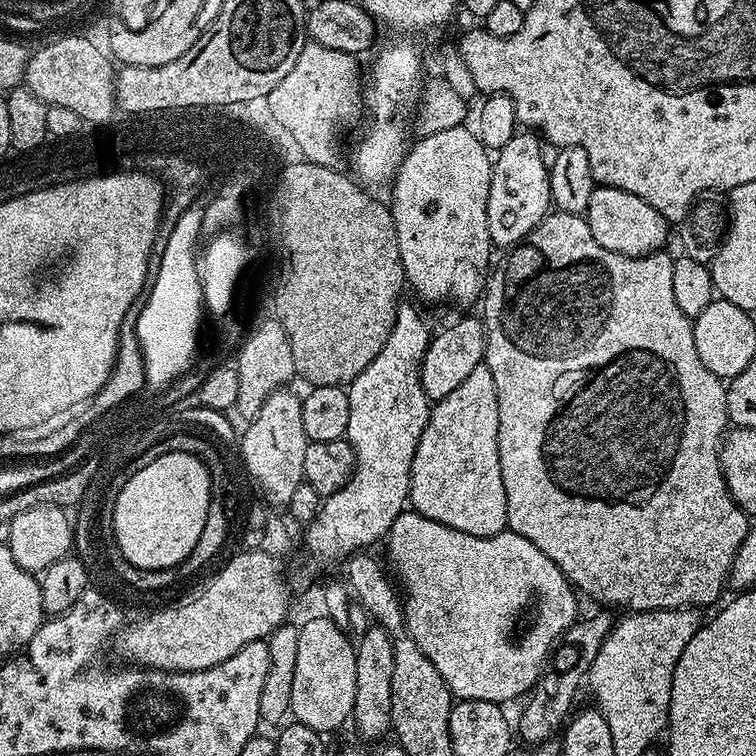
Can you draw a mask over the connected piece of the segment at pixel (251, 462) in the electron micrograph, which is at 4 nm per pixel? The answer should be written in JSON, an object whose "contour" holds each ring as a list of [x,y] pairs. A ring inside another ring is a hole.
{"contour":[[[292,390],[272,392],[270,398],[258,410],[255,420],[243,429],[239,437],[239,453],[243,457],[243,467],[256,479],[263,499],[269,505],[287,506],[298,485],[304,483],[304,461],[306,446],[310,443],[306,430],[302,430],[301,397]]]}

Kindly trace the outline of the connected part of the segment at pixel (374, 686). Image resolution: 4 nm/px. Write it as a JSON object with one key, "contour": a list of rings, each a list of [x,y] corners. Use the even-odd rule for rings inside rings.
{"contour":[[[370,626],[354,644],[358,682],[354,690],[354,710],[351,719],[356,720],[361,741],[376,742],[392,732],[392,683],[394,682],[394,646],[390,634],[379,626]]]}

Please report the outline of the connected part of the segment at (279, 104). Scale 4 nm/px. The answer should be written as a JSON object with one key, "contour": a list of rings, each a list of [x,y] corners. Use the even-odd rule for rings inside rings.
{"contour":[[[309,41],[298,56],[298,60],[290,72],[278,82],[278,86],[270,92],[272,110],[278,116],[281,125],[286,124],[288,134],[294,135],[302,150],[310,156],[310,164],[335,167],[340,156],[338,152],[338,124],[354,119],[362,106],[362,94],[358,92],[358,64],[353,53],[331,50],[321,44]]]}

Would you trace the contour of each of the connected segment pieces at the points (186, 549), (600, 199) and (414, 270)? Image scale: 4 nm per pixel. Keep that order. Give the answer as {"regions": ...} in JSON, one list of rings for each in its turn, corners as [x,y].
{"regions":[[[[186,452],[162,454],[152,468],[139,469],[117,496],[110,527],[122,554],[134,566],[161,571],[183,565],[194,550],[206,523],[211,502],[211,478],[207,465]]],[[[598,186],[590,194],[590,206],[586,213],[590,226],[590,234],[594,234],[594,242],[611,252],[623,256],[648,256],[651,252],[659,252],[668,240],[670,222],[650,202],[642,202],[634,194],[626,194],[626,190]]],[[[468,126],[421,135],[419,139],[417,144],[415,141],[409,147],[390,184],[390,207],[394,230],[398,234],[404,279],[411,291],[413,288],[422,299],[432,304],[444,304],[447,300],[468,304],[476,295],[477,299],[485,291],[490,276],[488,263],[492,260],[494,245],[486,226],[486,202],[490,198],[494,160],[476,132]]]]}

